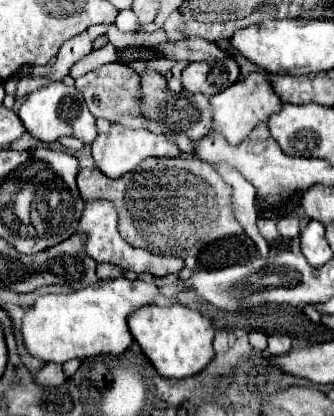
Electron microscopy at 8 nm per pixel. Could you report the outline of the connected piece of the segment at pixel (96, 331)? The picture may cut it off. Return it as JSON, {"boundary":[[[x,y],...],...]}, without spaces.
{"boundary":[[[118,277],[118,279],[110,279],[110,281],[102,281],[102,283],[92,283],[84,289],[80,289],[80,291],[72,291],[72,293],[42,295],[24,313],[22,327],[20,327],[24,347],[28,349],[28,353],[32,357],[36,357],[40,361],[46,361],[46,363],[48,361],[66,363],[70,359],[84,359],[84,357],[96,357],[96,355],[120,355],[132,343],[132,335],[130,335],[128,325],[126,325],[128,315],[132,311],[136,311],[138,307],[152,305],[156,295],[158,295],[156,285],[144,283],[144,281],[138,281],[138,279],[130,281],[126,277]]]}

